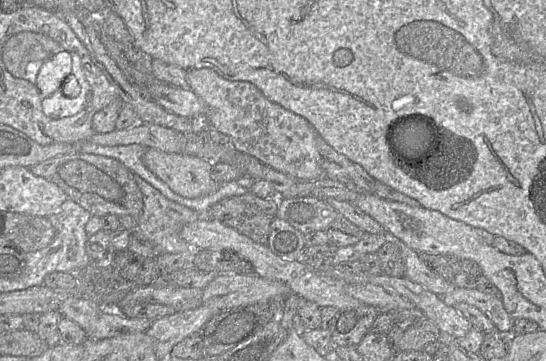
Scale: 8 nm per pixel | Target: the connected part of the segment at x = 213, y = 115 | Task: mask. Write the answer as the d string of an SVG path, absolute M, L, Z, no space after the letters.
M209 68L186 70L189 88L204 105L202 122L232 139L234 148L296 180L326 178L323 157L316 146L316 130L303 117L267 99L247 81L230 81Z

